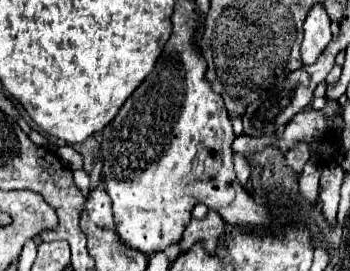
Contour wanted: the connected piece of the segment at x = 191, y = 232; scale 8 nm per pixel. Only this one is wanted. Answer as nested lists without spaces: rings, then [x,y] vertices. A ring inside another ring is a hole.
[[[208,212],[202,220],[192,218],[182,234],[182,240],[178,242],[180,254],[188,252],[194,244],[202,244],[208,254],[214,254],[222,232],[224,232],[224,220],[220,220],[216,212]]]

